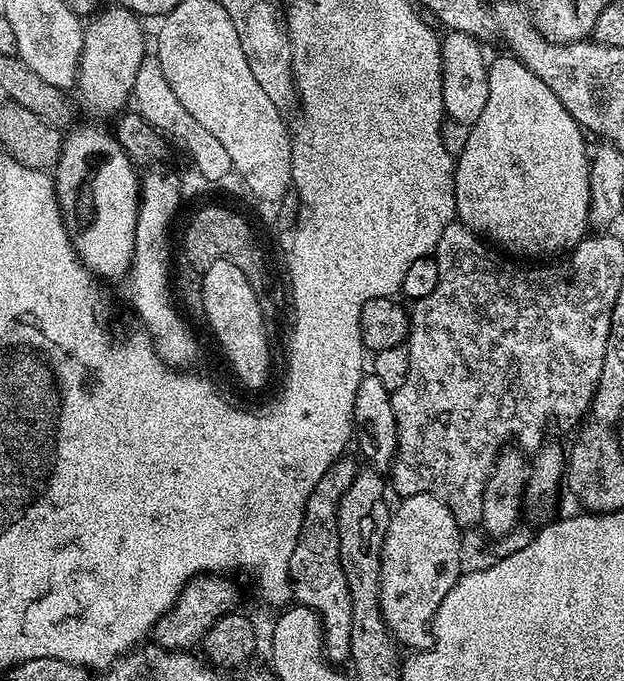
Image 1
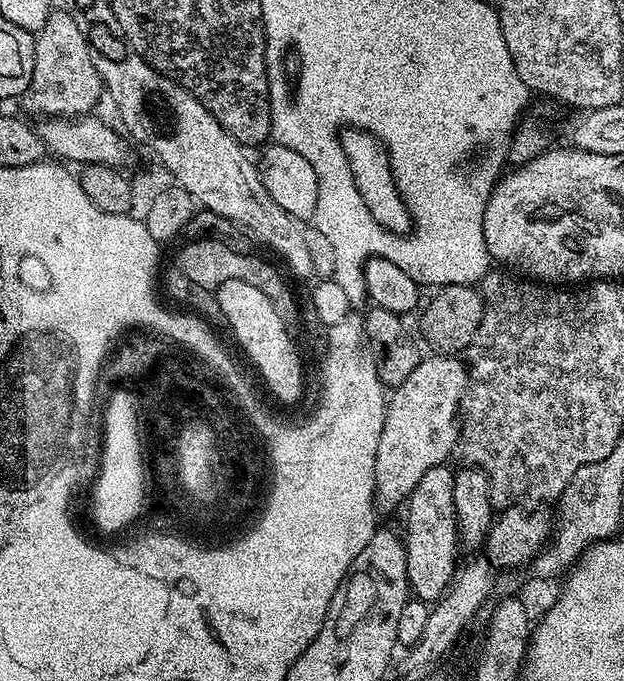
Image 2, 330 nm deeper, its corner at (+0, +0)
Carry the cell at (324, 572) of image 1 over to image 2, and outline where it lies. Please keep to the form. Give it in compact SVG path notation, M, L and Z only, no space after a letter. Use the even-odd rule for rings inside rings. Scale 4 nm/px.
M452 354L425 355L418 366L387 397L384 410L382 438L378 438L378 454L374 460L374 505L377 513L392 512L398 504L403 505L408 495L418 486L422 474L434 466L444 464L447 456L453 455L456 448L456 437L460 434L458 417L462 411L462 401L468 386L468 368L463 359Z

